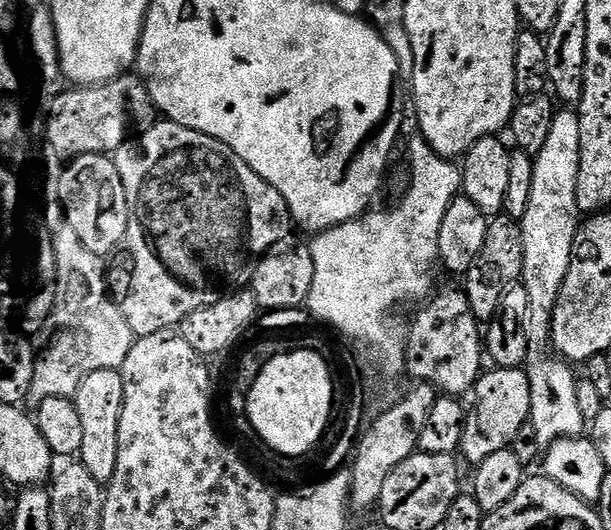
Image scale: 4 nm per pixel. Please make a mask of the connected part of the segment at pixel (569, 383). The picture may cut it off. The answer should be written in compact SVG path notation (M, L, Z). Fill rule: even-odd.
M551 349L541 356L531 357L527 365L526 371L530 382L530 432L532 428L537 442L542 446L549 446L555 440L580 438L585 435L586 421L578 404L578 376L571 370L573 371Z

